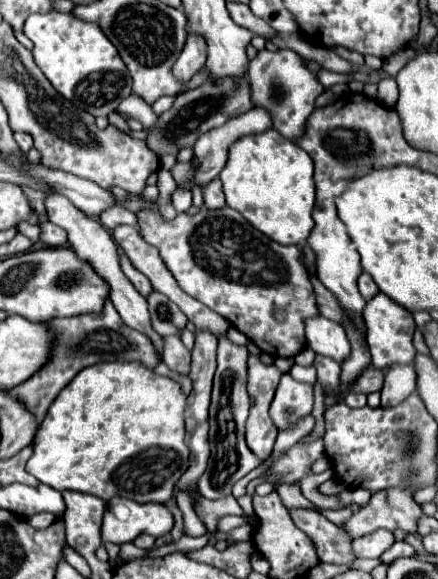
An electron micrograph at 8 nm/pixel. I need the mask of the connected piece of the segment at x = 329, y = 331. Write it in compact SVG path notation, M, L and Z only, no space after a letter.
M323 316L309 318L305 322L305 332L307 332L309 348L313 348L321 356L333 358L335 362L343 364L345 358L351 354L349 338L343 326L337 322L331 322Z

